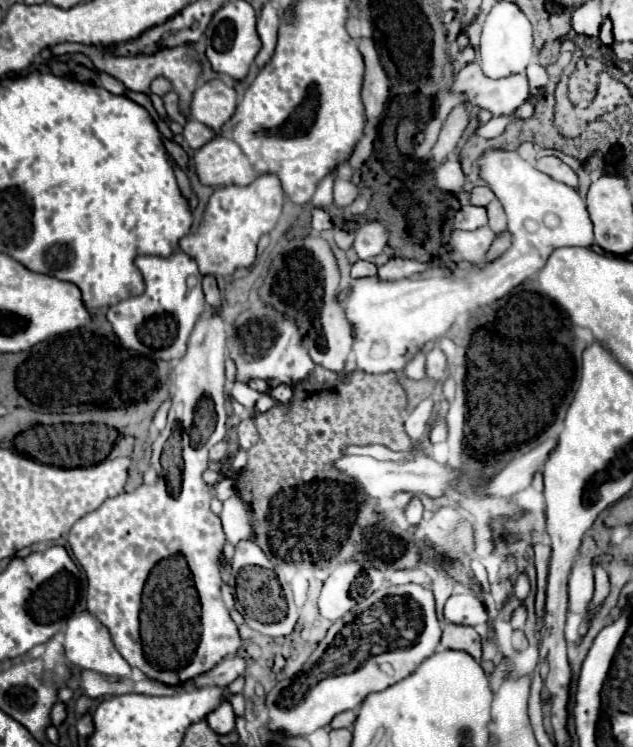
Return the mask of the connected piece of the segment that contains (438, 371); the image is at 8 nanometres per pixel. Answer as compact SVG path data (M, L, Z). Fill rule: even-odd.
M432 348L426 356L426 376L434 382L442 380L446 374L446 356L440 348Z

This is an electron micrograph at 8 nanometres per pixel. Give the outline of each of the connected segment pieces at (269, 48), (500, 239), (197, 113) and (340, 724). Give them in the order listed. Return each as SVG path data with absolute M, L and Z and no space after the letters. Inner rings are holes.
M266 2L266 6L262 8L262 14L258 18L258 24L256 24L256 32L262 40L262 48L256 56L256 66L258 68L266 66L270 62L274 50L276 50L278 26L280 26L280 12L276 10L276 6L272 2Z
M502 232L502 236L496 236L496 240L492 242L492 246L490 246L488 254L486 254L486 262L494 260L494 258L498 258L502 252L506 252L508 246L510 246L510 240L512 240L512 238L510 238L508 232Z
M214 78L202 84L192 98L190 116L214 130L220 130L236 112L238 92L224 80Z
M348 710L348 712L342 712L342 714L338 714L332 722L330 722L330 726L332 728L352 728L354 726L354 720L356 720L356 710Z

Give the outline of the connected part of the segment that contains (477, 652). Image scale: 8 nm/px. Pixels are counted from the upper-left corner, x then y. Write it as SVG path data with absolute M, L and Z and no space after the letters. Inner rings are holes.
M446 624L444 634L442 634L442 646L450 650L464 650L476 660L482 656L482 638L478 632L470 626L462 624Z

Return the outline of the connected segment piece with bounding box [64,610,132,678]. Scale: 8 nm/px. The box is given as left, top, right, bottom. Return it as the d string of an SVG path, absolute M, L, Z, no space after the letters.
M82 610L78 616L72 616L66 624L66 640L64 640L64 656L70 664L86 670L94 670L104 676L118 676L118 678L132 678L132 668L126 660L118 654L112 644L110 632L102 626L88 610Z

